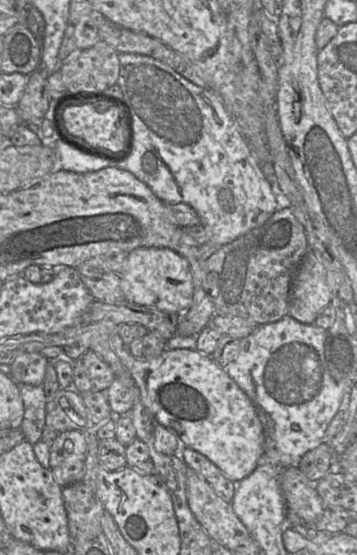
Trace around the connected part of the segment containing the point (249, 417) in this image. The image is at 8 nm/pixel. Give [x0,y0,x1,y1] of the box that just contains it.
[110,333,265,482]

